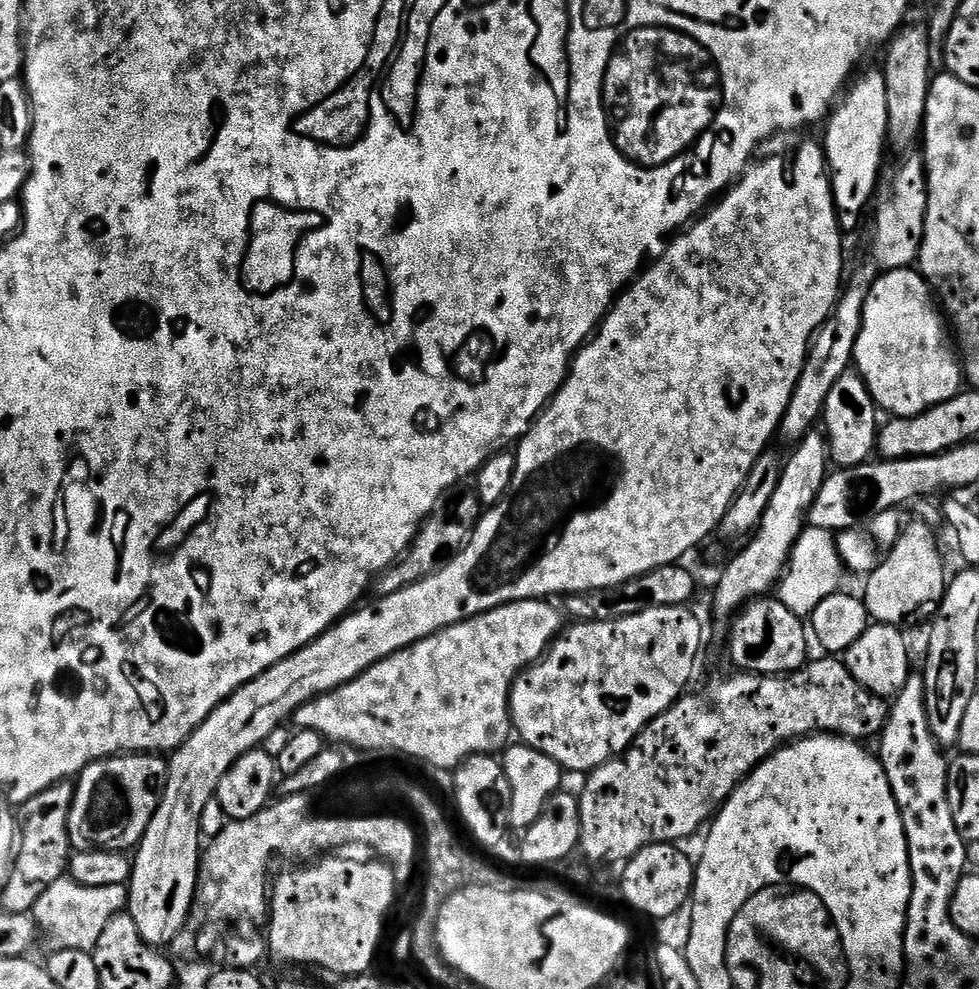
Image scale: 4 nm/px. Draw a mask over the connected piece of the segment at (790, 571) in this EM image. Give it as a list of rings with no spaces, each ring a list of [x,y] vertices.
[[[805,527],[792,547],[792,556],[788,559],[788,567],[778,585],[778,598],[786,606],[786,610],[794,610],[801,618],[811,617],[814,610],[830,594],[841,591],[840,579],[846,575],[846,567],[839,556],[836,536],[822,528]]]

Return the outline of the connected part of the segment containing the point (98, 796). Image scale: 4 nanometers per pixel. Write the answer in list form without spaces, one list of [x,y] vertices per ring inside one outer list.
[[[134,752],[119,756],[106,756],[103,760],[85,766],[75,781],[76,793],[70,806],[68,819],[68,842],[76,850],[94,850],[105,848],[107,852],[123,852],[135,849],[150,826],[150,818],[160,805],[164,787],[168,781],[168,760],[160,754]]]

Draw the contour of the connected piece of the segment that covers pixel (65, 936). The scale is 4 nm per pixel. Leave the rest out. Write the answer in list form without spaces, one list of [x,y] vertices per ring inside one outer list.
[[[62,878],[54,882],[38,898],[34,915],[39,931],[44,932],[56,943],[57,949],[73,948],[83,952],[91,952],[96,947],[98,938],[102,938],[102,930],[106,930],[106,922],[128,906],[128,889],[123,884],[118,886],[82,886],[71,878]]]

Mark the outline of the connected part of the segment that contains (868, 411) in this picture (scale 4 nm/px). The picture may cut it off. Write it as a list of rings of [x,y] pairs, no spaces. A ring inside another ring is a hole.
[[[844,372],[842,378],[834,382],[830,394],[826,394],[822,417],[822,431],[828,437],[828,454],[836,468],[853,468],[865,463],[873,455],[878,431],[876,416],[878,417],[876,403],[872,401],[859,372]]]

